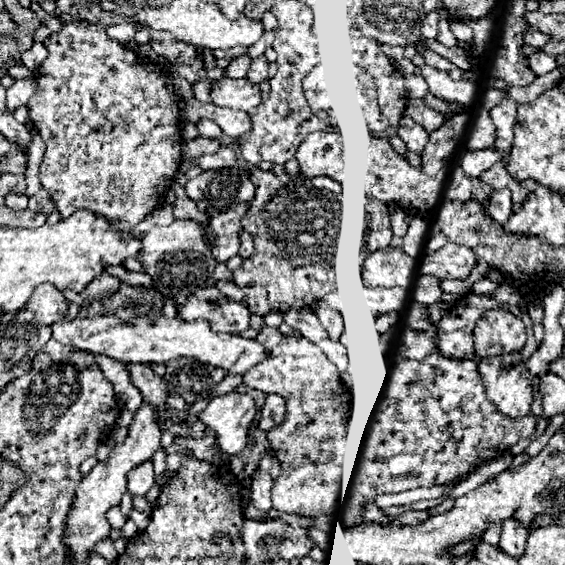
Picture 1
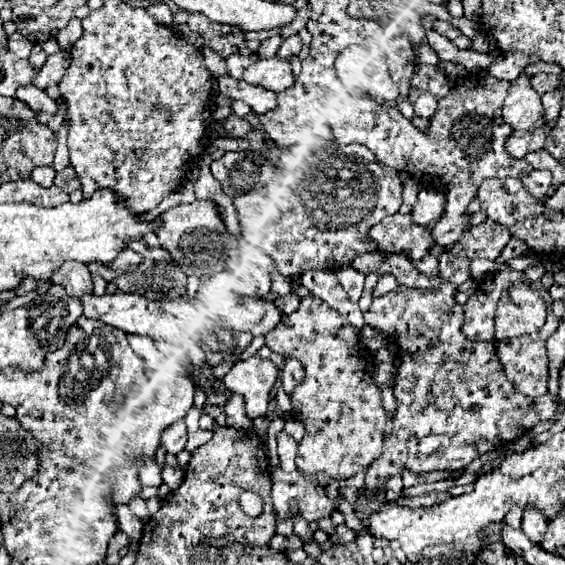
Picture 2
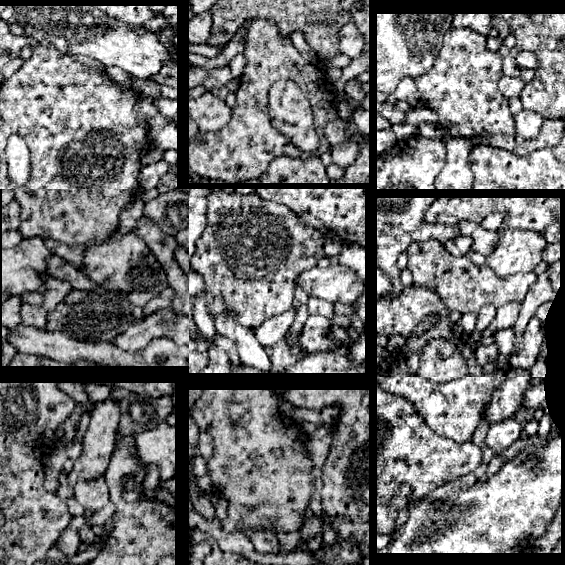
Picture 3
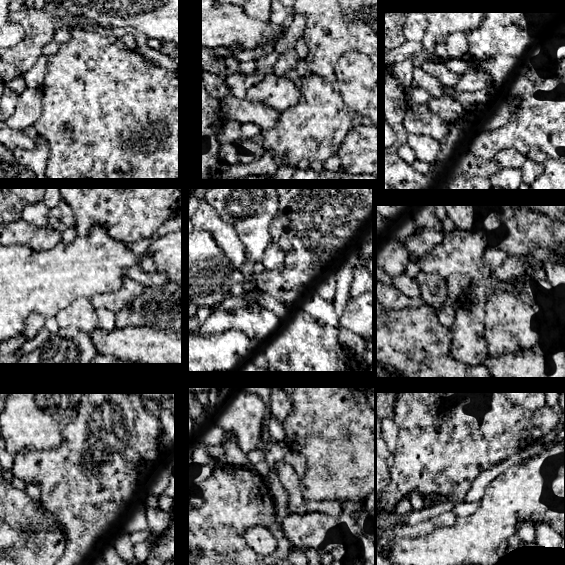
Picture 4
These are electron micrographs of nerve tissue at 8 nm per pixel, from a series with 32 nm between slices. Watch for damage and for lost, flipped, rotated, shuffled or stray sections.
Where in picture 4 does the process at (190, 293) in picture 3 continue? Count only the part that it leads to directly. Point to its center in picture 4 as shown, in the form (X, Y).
(274, 261)

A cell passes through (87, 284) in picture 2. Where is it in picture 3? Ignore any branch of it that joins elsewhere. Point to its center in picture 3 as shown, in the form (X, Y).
(9, 314)

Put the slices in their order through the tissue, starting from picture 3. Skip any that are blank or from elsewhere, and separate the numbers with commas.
3, 4, 2, 1

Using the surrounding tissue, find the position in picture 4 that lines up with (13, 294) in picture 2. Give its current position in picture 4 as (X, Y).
(24, 339)

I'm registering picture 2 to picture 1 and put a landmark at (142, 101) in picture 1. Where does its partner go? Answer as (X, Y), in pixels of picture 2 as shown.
(174, 80)

